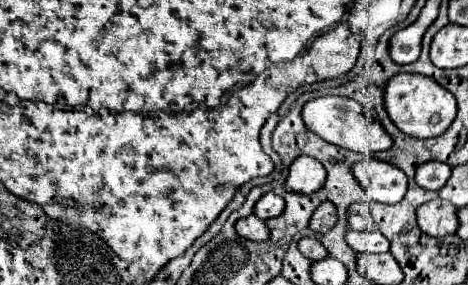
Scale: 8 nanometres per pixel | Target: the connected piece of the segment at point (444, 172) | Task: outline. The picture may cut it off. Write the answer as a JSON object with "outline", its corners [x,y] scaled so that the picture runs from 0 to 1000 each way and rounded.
{"outline":[[[917,565],[917,572],[904,572],[891,586],[891,614],[887,614],[887,635],[904,656],[904,663],[917,663],[917,670],[938,670],[955,628],[964,614],[964,586],[955,572],[942,572],[942,565]]]}

